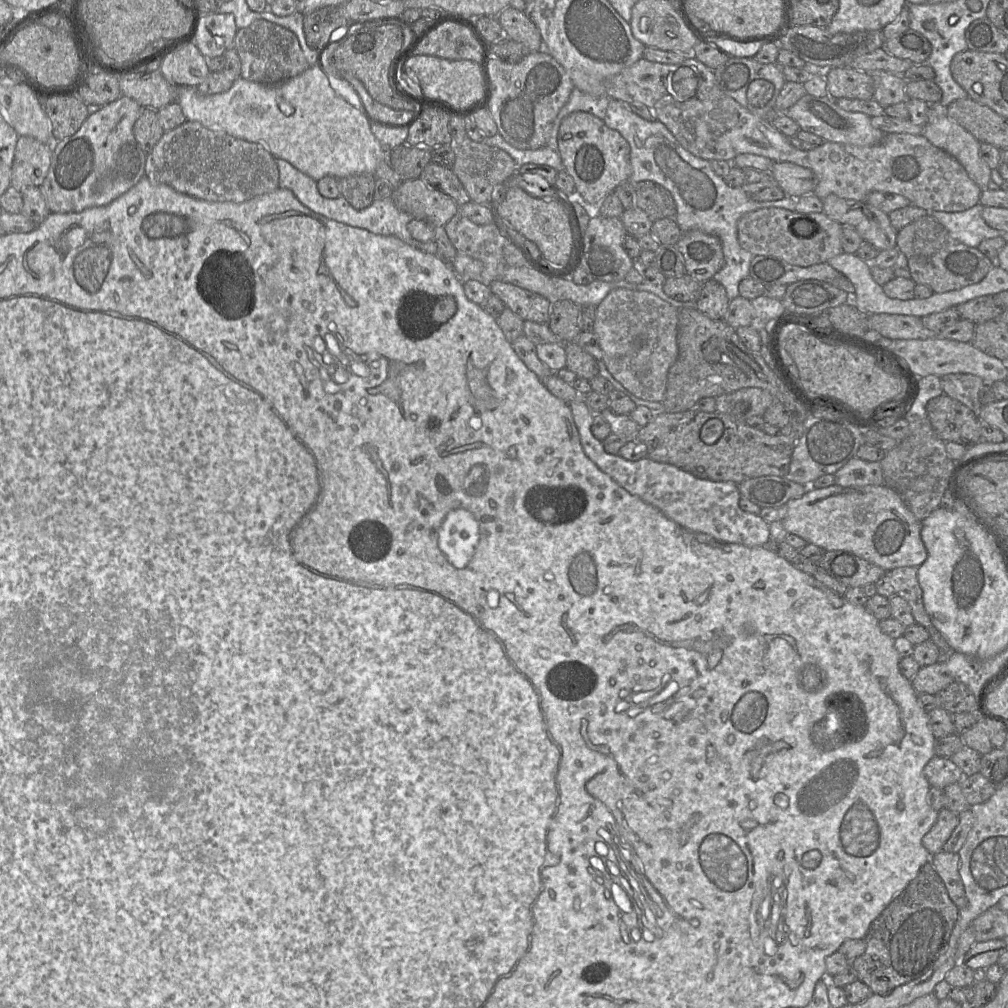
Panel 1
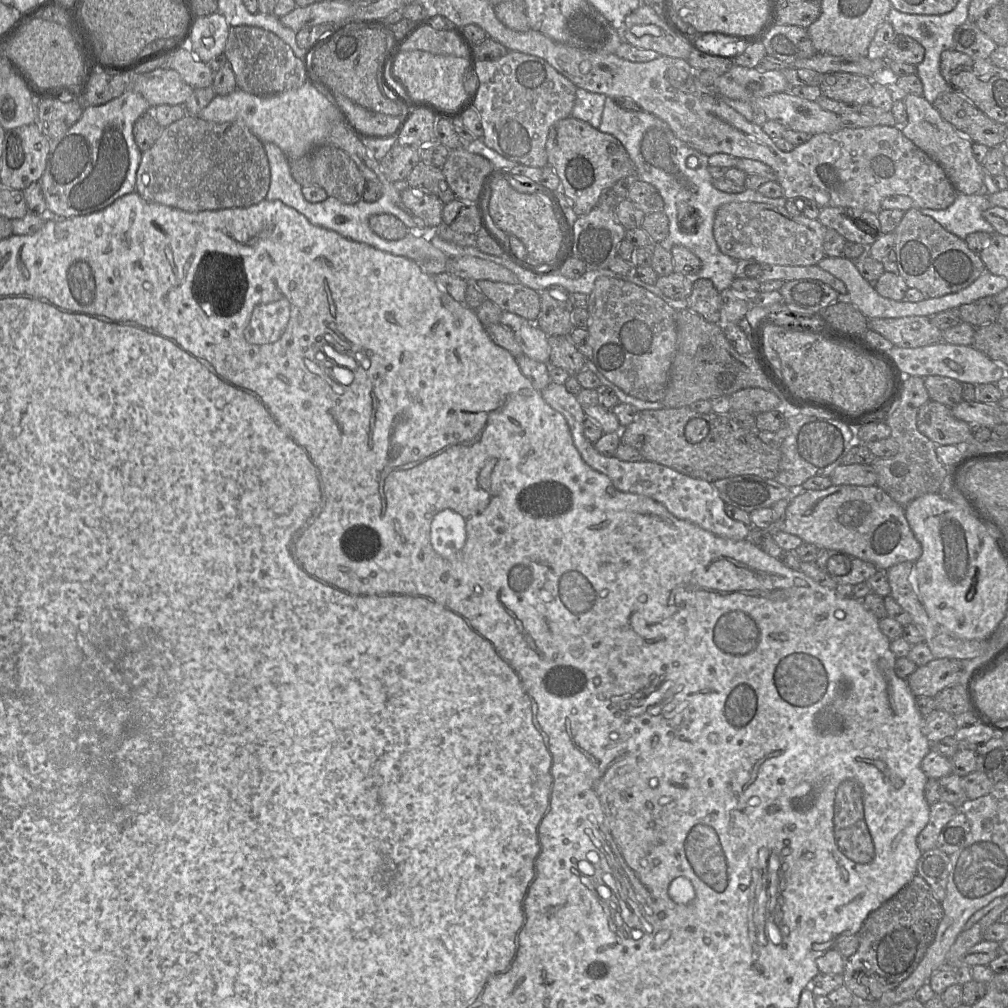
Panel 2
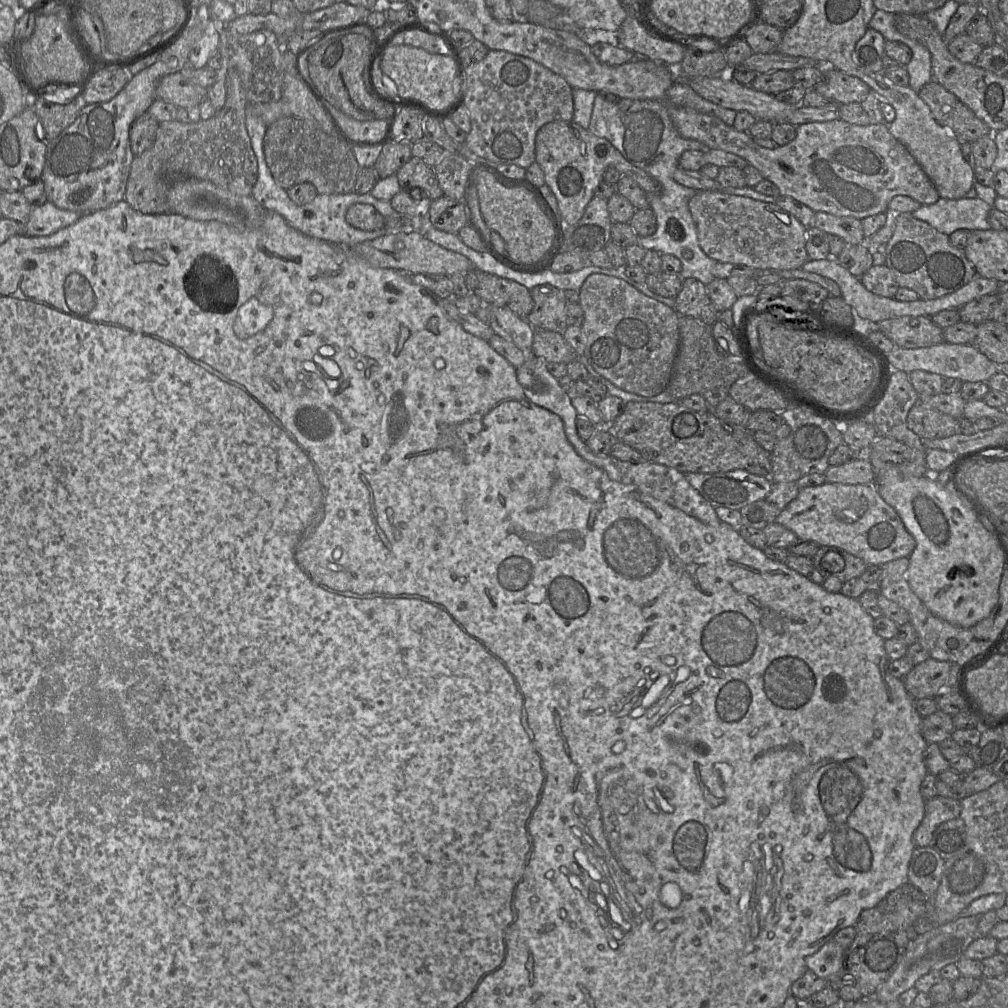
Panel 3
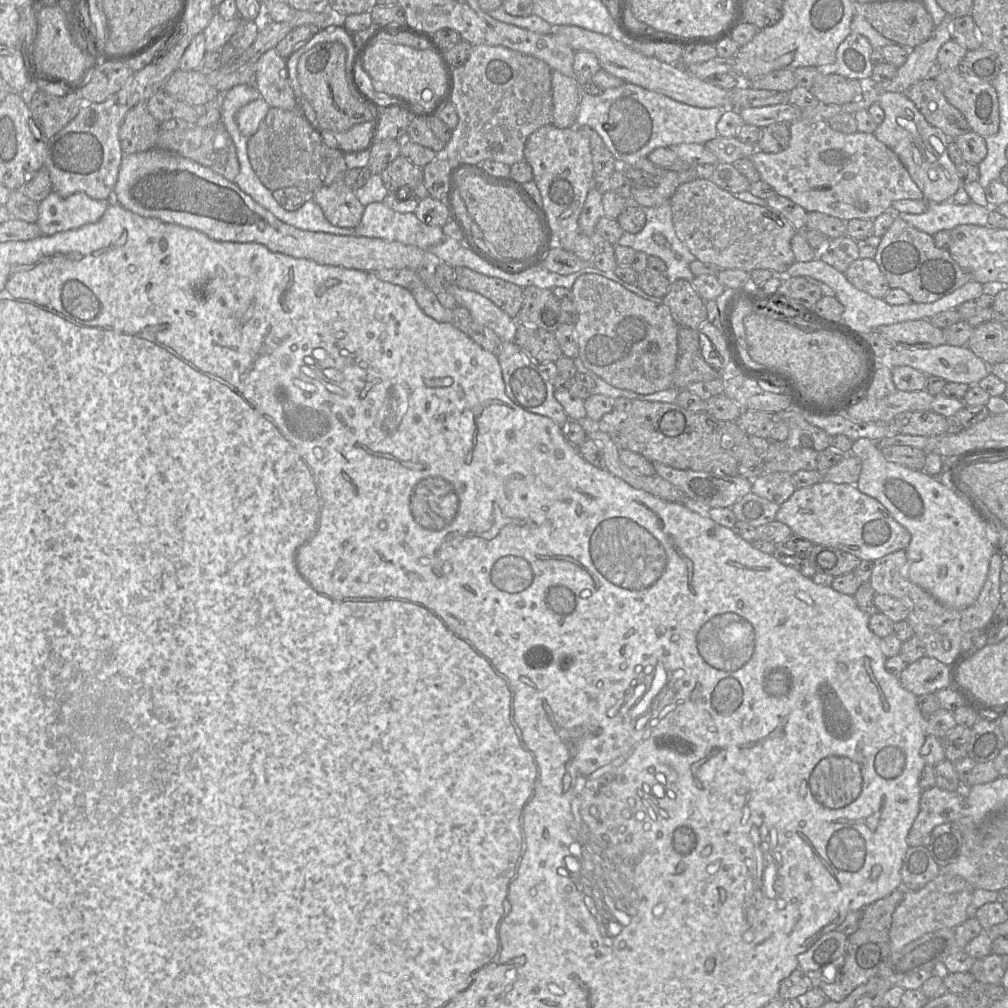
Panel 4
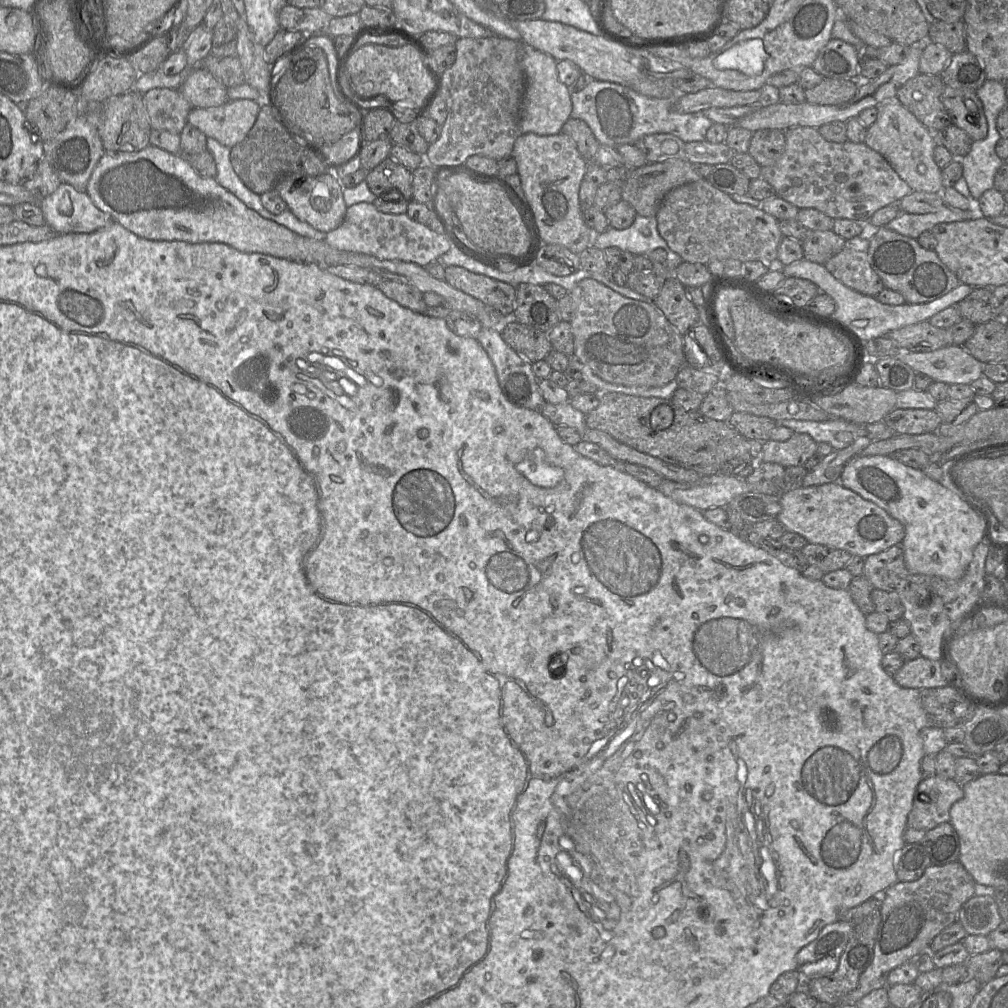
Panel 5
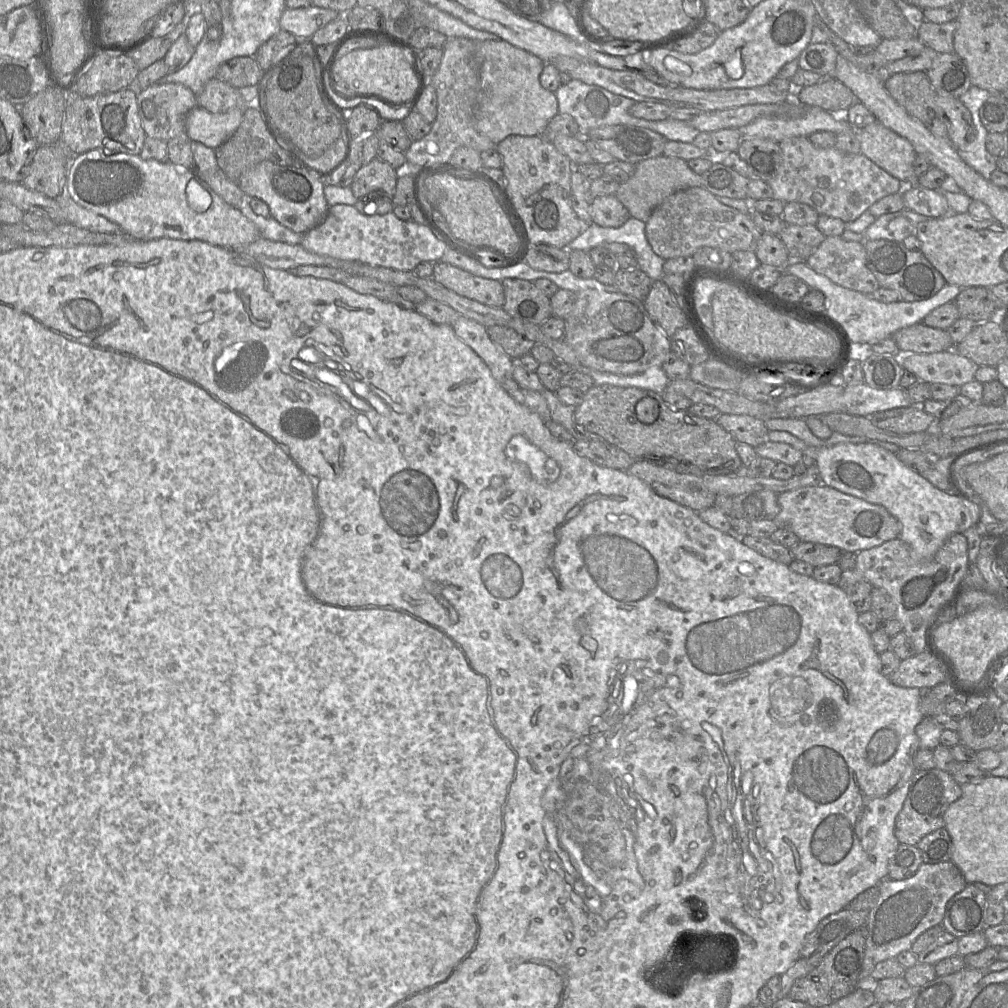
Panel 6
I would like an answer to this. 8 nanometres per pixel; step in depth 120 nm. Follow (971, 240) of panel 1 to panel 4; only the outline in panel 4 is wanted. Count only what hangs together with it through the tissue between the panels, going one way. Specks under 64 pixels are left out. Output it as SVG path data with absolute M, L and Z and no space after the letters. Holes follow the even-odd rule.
M953 201L928 203L928 209L922 214L900 213L905 222L931 236L942 230L951 231L959 225L988 225L990 207L983 207L973 202L966 205Z

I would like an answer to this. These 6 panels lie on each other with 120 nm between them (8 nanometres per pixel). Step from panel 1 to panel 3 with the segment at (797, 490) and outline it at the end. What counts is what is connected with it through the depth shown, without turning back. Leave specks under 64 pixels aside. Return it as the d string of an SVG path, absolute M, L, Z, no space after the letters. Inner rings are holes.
M745 470L717 473L685 473L688 482L714 508L740 510L757 500L764 500L772 488L770 477Z

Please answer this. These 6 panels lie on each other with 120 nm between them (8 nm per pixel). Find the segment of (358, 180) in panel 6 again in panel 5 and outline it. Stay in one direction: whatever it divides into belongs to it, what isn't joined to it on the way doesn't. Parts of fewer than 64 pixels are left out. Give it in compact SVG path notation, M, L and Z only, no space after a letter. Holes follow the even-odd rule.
M391 158L368 171L365 182L376 196L398 203L412 201L412 172Z

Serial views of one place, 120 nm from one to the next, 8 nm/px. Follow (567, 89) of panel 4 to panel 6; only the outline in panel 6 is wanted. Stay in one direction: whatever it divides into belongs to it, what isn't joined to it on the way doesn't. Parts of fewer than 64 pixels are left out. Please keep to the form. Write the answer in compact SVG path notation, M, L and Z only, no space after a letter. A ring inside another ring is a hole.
M504 40L476 41L476 54L479 65L480 95L475 109L475 129L495 144L511 135L542 135L550 120L559 113L555 92L543 88L539 81L546 62Z

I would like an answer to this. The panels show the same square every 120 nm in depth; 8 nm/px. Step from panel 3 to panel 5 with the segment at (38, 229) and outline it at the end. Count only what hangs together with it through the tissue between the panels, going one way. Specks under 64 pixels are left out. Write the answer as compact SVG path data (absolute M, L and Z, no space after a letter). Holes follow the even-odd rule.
M61 183L50 195L39 199L45 223L58 235L89 234L105 228L111 217L98 209L85 191Z

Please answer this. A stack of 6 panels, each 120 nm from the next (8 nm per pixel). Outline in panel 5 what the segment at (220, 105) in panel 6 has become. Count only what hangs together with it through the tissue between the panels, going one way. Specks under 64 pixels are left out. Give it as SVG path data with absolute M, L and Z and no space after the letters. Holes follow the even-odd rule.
M201 65L191 69L177 90L193 108L217 107L229 100L227 87Z

